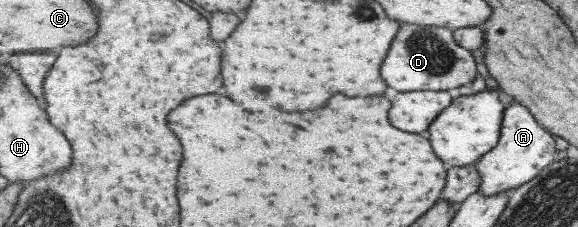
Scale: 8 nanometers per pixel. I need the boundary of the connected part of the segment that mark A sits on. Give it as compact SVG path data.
M515 100L513 104L507 104L500 143L476 163L483 177L479 191L483 191L485 195L497 195L531 182L553 163L553 154L555 154L555 142L548 129L536 119L536 116L533 116L527 105Z

